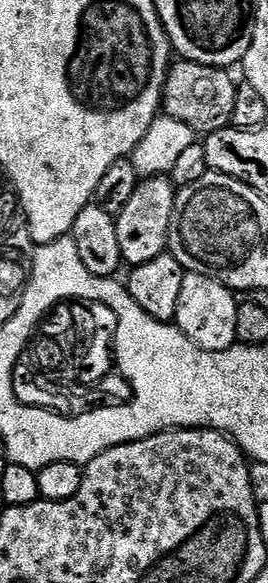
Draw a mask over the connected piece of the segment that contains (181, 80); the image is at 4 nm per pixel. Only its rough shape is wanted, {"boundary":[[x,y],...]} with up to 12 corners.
{"boundary":[[173,62],[163,114],[200,137],[231,124],[238,86],[223,67]]}

